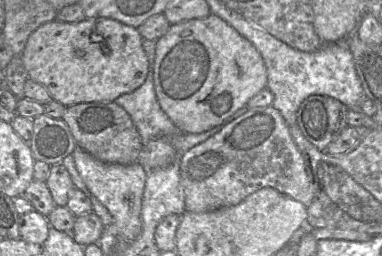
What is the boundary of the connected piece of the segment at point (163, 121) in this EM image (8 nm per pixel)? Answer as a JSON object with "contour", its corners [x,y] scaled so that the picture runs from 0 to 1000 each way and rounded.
{"contour":[[[374,152],[374,188],[387,227],[387,281],[374,328],[356,352],[325,363],[298,398],[325,422],[346,461],[374,566],[416,535],[450,535],[469,512],[424,430],[403,340],[406,156]]]}

